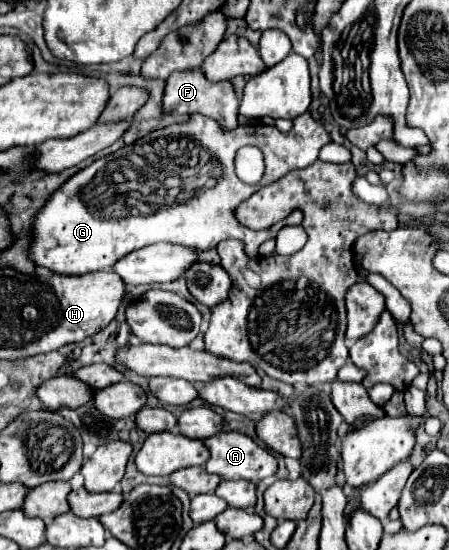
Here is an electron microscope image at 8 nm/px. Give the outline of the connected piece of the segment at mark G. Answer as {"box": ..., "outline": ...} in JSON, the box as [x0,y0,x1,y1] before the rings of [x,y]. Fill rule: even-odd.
{"box":[29,112,329,274],"outline":[[[309,112],[303,116],[297,116],[293,120],[293,130],[289,134],[281,134],[275,126],[265,124],[249,124],[249,126],[237,126],[229,132],[217,124],[217,120],[193,114],[187,122],[171,124],[163,130],[155,130],[147,134],[145,138],[107,154],[99,160],[95,160],[85,170],[77,172],[73,178],[69,178],[43,206],[43,210],[35,216],[33,222],[33,246],[29,250],[31,260],[57,274],[85,274],[85,272],[97,272],[97,270],[111,270],[117,260],[127,256],[129,252],[141,250],[149,244],[157,242],[169,242],[169,244],[181,244],[187,248],[197,250],[211,250],[221,240],[235,238],[245,244],[245,254],[249,258],[259,256],[259,246],[265,240],[271,240],[277,236],[277,232],[283,226],[289,224],[301,224],[303,213],[301,210],[294,210],[290,215],[273,224],[267,230],[251,230],[239,224],[233,216],[233,210],[239,202],[243,202],[247,196],[251,196],[265,184],[271,184],[279,176],[305,168],[317,160],[319,150],[329,142],[327,130],[311,118]],[[245,140],[253,146],[259,146],[265,156],[265,174],[259,184],[243,184],[235,174],[235,154],[245,144]]]}

